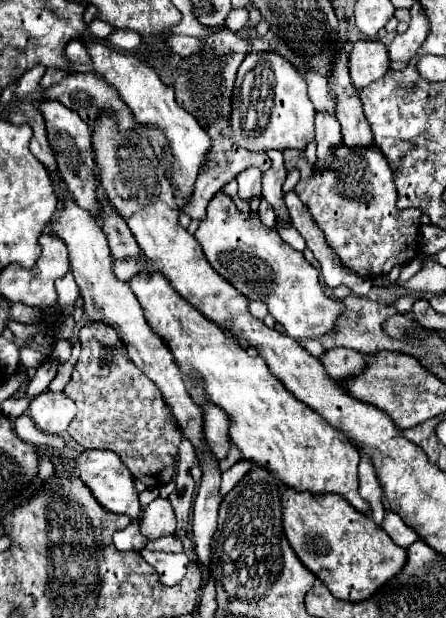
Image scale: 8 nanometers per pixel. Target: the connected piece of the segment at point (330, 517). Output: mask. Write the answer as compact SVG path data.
M286 489L282 493L282 507L284 531L292 549L296 551L298 559L330 589L334 597L340 597L344 601L364 601L364 597L372 597L380 585L386 585L394 573L400 573L400 569L404 569L404 549L398 547L384 533L384 529L374 523L370 515L362 515L340 495L312 497L308 491L298 493L294 489Z

